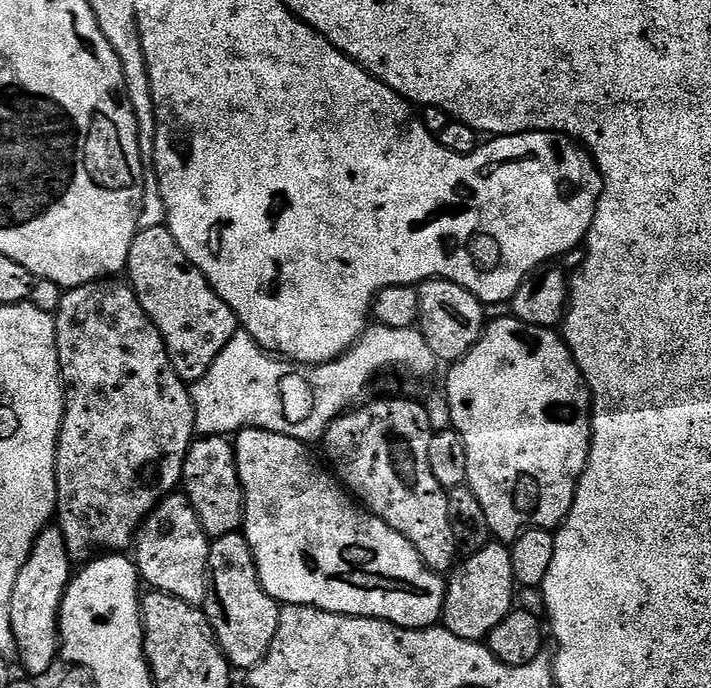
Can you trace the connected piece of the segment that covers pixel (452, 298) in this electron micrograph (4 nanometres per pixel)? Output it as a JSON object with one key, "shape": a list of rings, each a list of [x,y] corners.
{"shape":[[[443,278],[424,281],[418,288],[420,294],[420,319],[418,327],[426,338],[426,346],[435,354],[437,361],[455,362],[461,360],[480,341],[485,330],[485,305],[478,297],[462,286]]]}

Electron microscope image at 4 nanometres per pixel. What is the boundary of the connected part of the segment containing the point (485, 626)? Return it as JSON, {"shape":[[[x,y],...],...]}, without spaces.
{"shape":[[[489,542],[473,556],[464,556],[447,577],[442,626],[450,630],[450,634],[458,634],[458,638],[483,641],[490,630],[494,630],[494,626],[498,626],[498,622],[506,618],[506,614],[514,611],[517,593],[518,585],[514,578],[509,545],[504,542]]]}

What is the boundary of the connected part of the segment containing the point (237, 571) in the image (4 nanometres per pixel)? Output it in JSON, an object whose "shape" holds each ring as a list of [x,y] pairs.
{"shape":[[[243,531],[217,536],[209,543],[208,571],[214,594],[206,601],[206,611],[216,640],[233,669],[251,670],[262,662],[274,642],[274,634],[278,634],[281,605],[264,592]]]}

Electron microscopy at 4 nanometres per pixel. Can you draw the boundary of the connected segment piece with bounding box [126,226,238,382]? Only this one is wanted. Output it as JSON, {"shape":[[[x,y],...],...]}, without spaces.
{"shape":[[[164,226],[137,231],[130,246],[126,280],[158,330],[178,378],[185,382],[201,380],[238,330],[234,310],[218,298],[208,279],[182,254],[182,246]]]}

